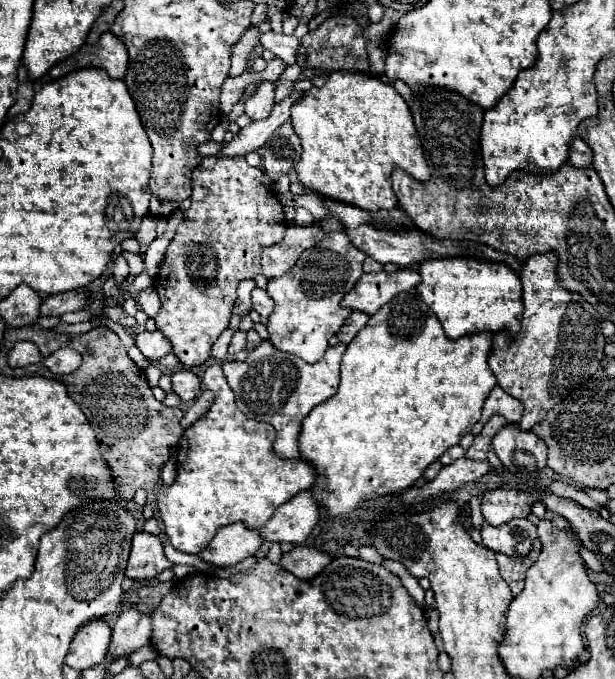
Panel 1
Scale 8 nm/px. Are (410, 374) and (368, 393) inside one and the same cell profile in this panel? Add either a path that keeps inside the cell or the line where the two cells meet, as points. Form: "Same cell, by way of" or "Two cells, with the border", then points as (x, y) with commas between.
Same cell, by way of (388, 384)

